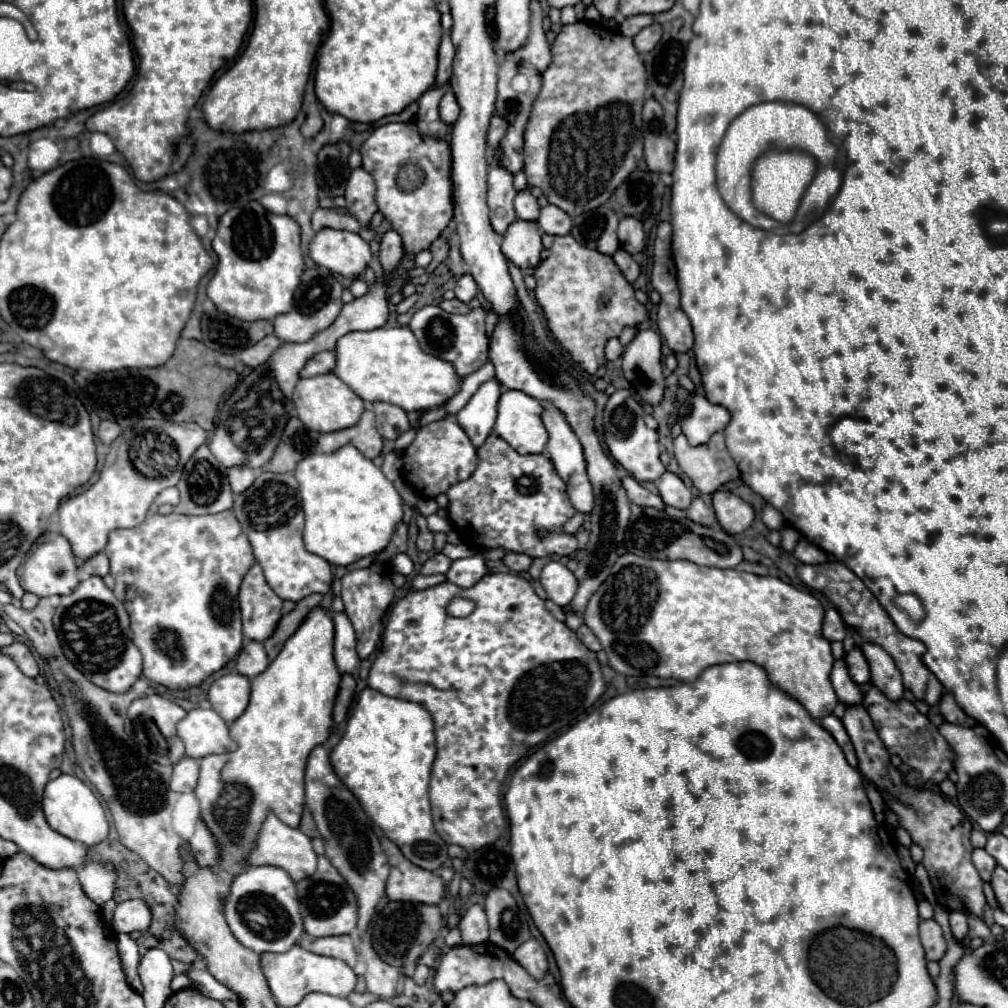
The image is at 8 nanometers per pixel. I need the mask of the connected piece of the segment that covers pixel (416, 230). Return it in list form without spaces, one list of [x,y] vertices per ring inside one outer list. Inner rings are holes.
[[[394,122],[376,128],[360,148],[362,168],[376,180],[376,204],[390,226],[402,236],[408,254],[428,250],[452,218],[452,156],[444,138],[420,138],[414,122]],[[414,162],[424,170],[424,184],[414,192],[404,192],[396,184],[400,164]]]

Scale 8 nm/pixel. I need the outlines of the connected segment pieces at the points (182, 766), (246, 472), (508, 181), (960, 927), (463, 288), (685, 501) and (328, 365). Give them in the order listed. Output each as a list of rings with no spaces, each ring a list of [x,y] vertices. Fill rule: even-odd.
[[[180,758],[174,766],[174,774],[170,780],[170,786],[174,792],[192,792],[198,782],[198,770],[200,770],[200,760],[198,758]]]
[[[232,466],[228,468],[228,480],[234,494],[244,492],[256,480],[256,472],[250,466]]]
[[[500,146],[488,150],[488,208],[490,222],[498,234],[504,234],[508,224],[516,218],[514,214],[514,176],[502,166]]]
[[[950,912],[950,928],[956,940],[964,940],[968,934],[968,922],[966,922],[966,914],[964,912]]]
[[[464,274],[464,276],[460,276],[460,278],[456,280],[454,292],[456,292],[456,298],[458,298],[458,300],[470,302],[470,300],[478,294],[478,286],[476,286],[476,282],[474,282],[474,278],[472,278],[470,274]]]
[[[664,472],[658,482],[658,492],[662,496],[662,500],[668,504],[668,506],[674,506],[674,508],[680,508],[680,510],[686,510],[692,502],[692,492],[684,486],[684,482],[672,474],[672,472]]]
[[[320,352],[316,354],[300,372],[300,376],[308,378],[308,376],[318,376],[318,374],[326,374],[332,372],[336,366],[336,354],[334,352]]]

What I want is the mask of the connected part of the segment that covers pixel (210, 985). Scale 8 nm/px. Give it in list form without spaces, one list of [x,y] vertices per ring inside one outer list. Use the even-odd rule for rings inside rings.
[[[194,964],[188,968],[188,974],[190,978],[196,982],[196,988],[208,996],[208,998],[214,998],[214,1000],[240,1000],[238,994],[234,994],[230,988],[226,988],[224,984],[220,984],[218,980],[212,978],[212,974],[208,970],[202,970],[202,968],[196,968]]]

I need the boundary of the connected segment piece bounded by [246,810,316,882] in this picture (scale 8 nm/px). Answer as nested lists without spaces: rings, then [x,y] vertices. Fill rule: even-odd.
[[[270,810],[268,818],[260,826],[260,834],[256,836],[256,842],[250,850],[250,856],[246,858],[246,864],[250,864],[250,866],[262,866],[262,864],[278,866],[278,868],[286,870],[292,880],[298,882],[298,880],[314,874],[314,870],[316,870],[316,852],[312,850],[312,842],[304,832],[300,832],[298,828],[290,828],[290,826],[282,824],[276,818],[276,814],[272,814],[272,810]]]

